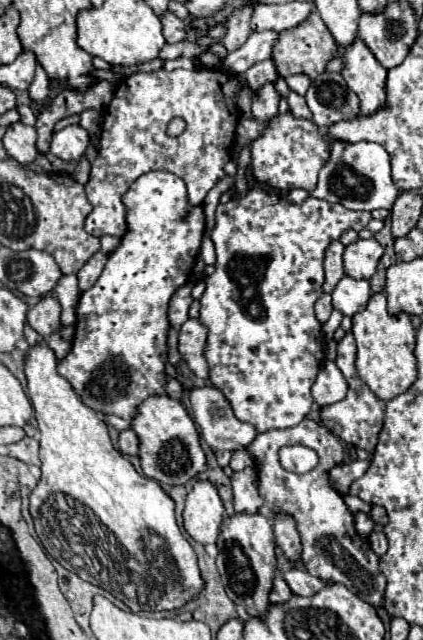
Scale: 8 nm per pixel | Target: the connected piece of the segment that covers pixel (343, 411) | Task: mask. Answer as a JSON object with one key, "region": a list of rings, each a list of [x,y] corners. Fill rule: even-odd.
{"region":[[[347,332],[343,336],[343,340],[337,344],[337,360],[335,360],[335,364],[343,372],[343,376],[347,378],[349,392],[347,392],[345,400],[321,408],[321,422],[337,438],[341,438],[343,442],[349,442],[355,448],[363,448],[363,450],[373,452],[375,444],[377,444],[377,436],[379,436],[379,432],[383,428],[383,420],[385,420],[385,402],[377,400],[377,396],[373,396],[369,386],[357,376],[357,370],[355,370],[355,346],[357,344],[355,344],[355,338],[353,338],[353,332]]]}

